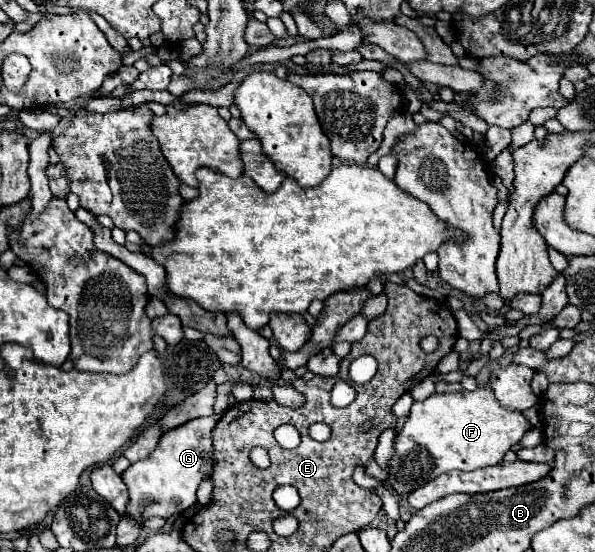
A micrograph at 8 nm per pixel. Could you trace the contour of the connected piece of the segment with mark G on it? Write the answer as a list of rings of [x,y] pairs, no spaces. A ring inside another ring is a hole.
[[[205,416],[197,418],[181,428],[175,428],[173,432],[165,432],[155,448],[155,452],[141,460],[131,464],[123,472],[123,482],[129,488],[129,516],[137,522],[151,516],[169,518],[173,514],[179,514],[195,504],[195,492],[199,484],[207,478],[207,474],[213,470],[213,438],[211,430],[215,428],[219,416]]]

